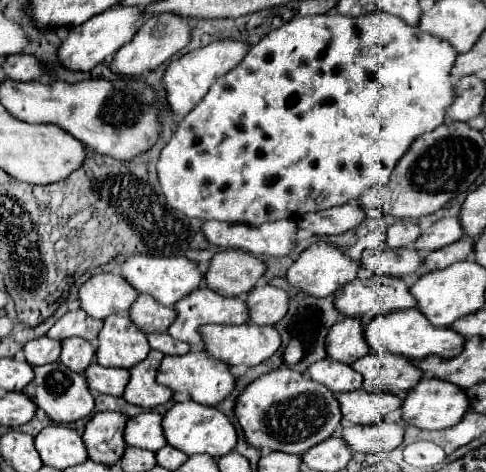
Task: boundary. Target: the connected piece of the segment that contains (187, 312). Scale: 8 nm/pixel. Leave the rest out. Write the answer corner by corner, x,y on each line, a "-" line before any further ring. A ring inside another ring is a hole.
198,286
194,292
178,300
178,304
174,304
174,310
176,310
176,320
168,328
168,334
190,346
196,346
202,342
198,334
198,326
202,324
244,324
248,322
248,306
244,298
224,298
206,286

